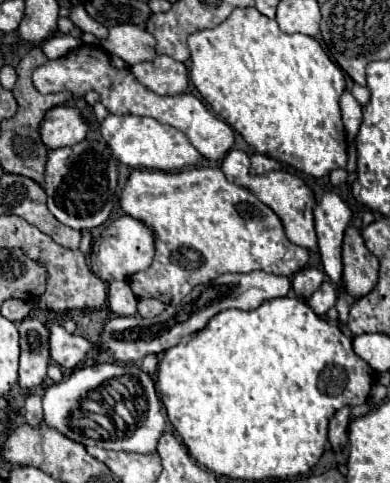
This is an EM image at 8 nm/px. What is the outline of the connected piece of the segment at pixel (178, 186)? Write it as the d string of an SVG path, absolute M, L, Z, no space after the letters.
M191 167L183 171L133 169L121 193L119 207L125 215L145 223L155 235L155 257L149 269L129 277L129 287L137 299L157 297L165 303L179 303L195 285L211 281L223 273L265 271L271 275L291 277L309 261L309 251L285 237L279 217L255 193L225 179L219 167Z

